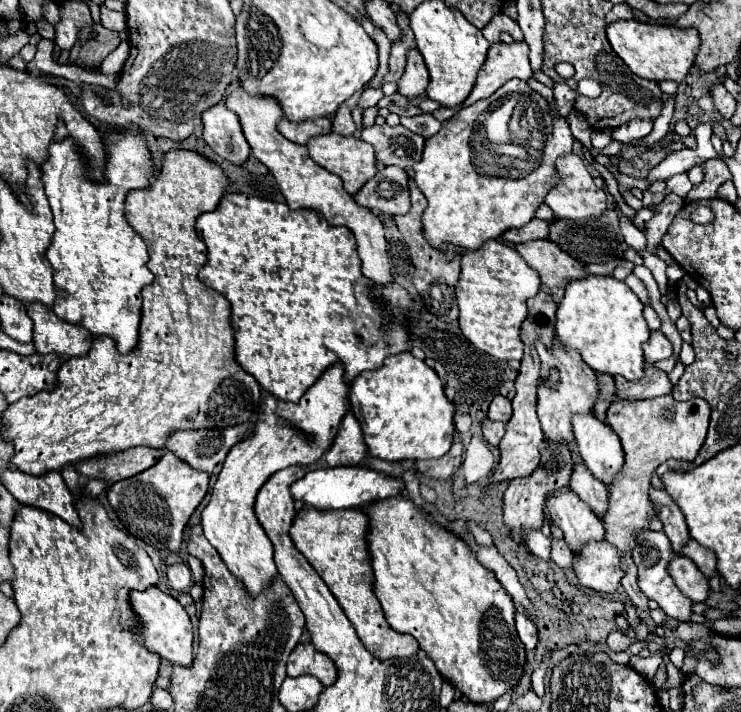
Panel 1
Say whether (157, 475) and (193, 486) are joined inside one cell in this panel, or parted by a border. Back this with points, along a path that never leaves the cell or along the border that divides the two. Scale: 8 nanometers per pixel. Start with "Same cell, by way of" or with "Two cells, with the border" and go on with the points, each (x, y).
Same cell, by way of (167, 485), (177, 483)

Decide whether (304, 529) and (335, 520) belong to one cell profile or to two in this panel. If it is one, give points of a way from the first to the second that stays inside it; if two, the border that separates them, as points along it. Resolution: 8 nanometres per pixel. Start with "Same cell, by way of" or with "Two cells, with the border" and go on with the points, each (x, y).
Same cell, by way of (318, 523)

